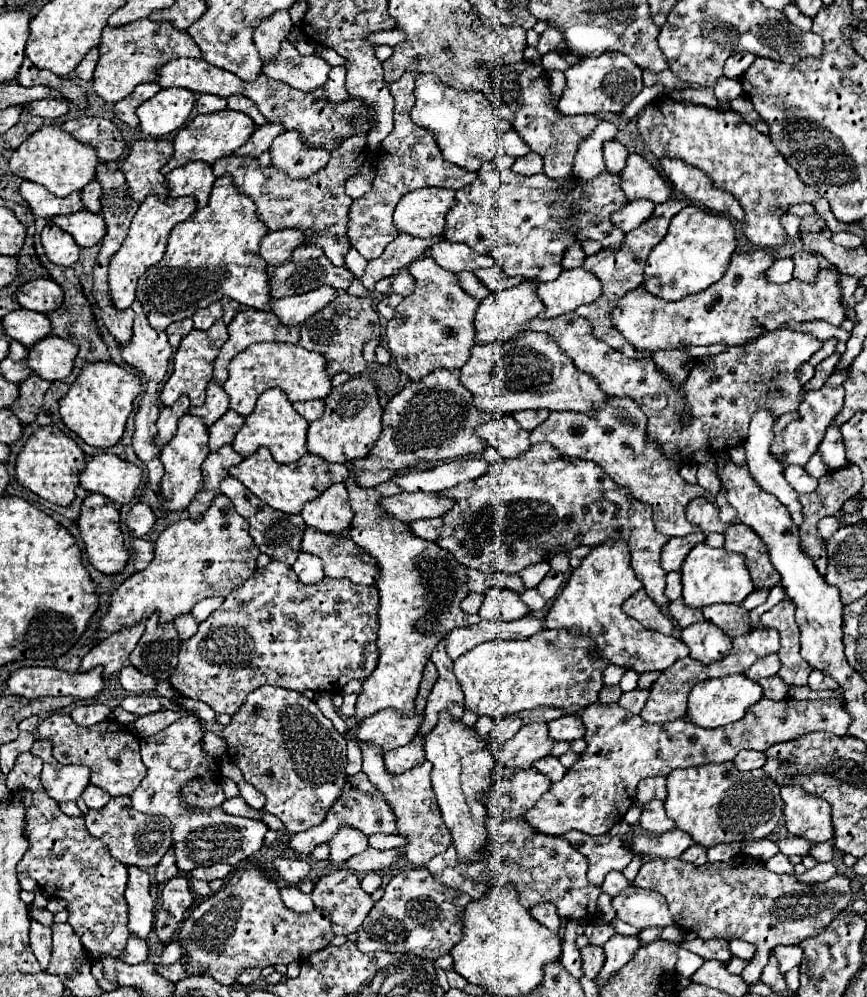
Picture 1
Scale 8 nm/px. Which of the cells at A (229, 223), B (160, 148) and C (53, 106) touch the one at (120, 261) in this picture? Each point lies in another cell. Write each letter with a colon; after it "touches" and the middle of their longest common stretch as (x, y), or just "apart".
A: touches (163, 253)
B: touches (153, 194)
C: apart

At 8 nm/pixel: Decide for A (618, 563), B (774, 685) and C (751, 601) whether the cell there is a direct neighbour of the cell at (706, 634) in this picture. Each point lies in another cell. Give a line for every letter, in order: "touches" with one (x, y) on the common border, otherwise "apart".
A: touches (686, 645)
B: apart
C: apart

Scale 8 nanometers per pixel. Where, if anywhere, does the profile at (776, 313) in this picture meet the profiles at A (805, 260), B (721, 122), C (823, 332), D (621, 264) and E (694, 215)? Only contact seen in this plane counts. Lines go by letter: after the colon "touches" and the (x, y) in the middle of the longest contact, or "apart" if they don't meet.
A: touches (806, 280)
B: touches (765, 250)
C: touches (811, 320)
D: touches (617, 328)
E: touches (689, 295)

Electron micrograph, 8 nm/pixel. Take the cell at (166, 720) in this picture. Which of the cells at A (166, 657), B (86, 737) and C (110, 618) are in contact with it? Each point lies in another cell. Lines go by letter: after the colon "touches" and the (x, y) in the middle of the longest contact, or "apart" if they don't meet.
A: apart
B: touches (134, 732)
C: apart

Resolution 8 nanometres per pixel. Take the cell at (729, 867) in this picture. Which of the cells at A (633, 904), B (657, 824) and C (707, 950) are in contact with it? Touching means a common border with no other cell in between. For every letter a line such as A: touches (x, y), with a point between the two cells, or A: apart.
A: touches (661, 894)
B: apart
C: touches (713, 938)

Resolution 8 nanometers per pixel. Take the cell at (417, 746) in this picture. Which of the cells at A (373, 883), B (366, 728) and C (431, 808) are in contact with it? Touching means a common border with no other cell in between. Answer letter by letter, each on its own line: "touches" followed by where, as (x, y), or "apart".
A: apart
B: touches (399, 746)
C: touches (398, 773)

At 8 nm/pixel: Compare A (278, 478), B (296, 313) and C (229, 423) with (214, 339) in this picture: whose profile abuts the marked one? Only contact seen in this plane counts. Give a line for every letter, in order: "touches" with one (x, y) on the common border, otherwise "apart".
A: apart
B: apart
C: apart

